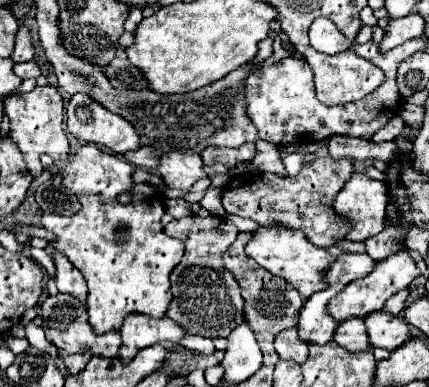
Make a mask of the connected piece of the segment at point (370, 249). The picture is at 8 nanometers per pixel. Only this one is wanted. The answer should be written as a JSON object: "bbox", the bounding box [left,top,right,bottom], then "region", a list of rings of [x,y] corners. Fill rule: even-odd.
{"bbox":[365,204,407,260],"region":[[[388,204],[386,215],[392,224],[365,242],[367,254],[369,254],[373,260],[385,260],[385,258],[401,252],[401,248],[403,248],[403,246],[401,246],[401,240],[403,240],[403,236],[407,234],[407,230],[405,230],[405,228],[401,226],[401,222],[399,222],[400,215],[397,209],[392,204]]]}

